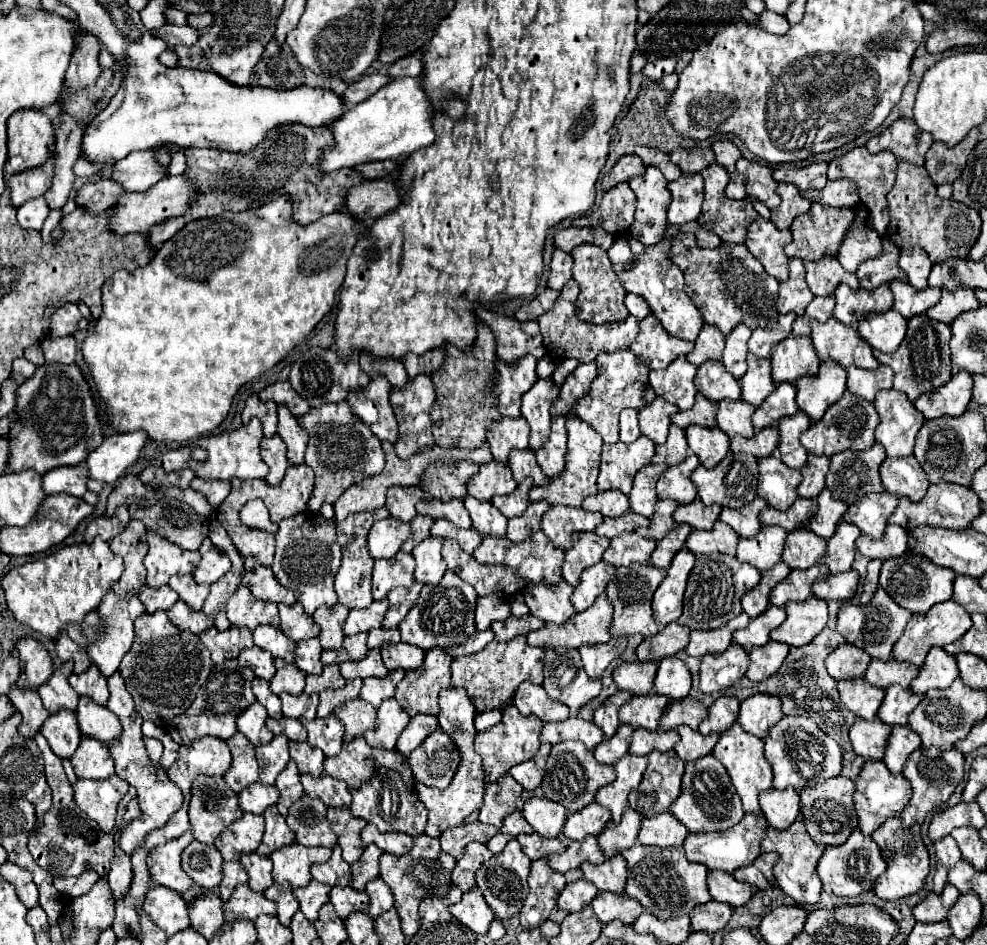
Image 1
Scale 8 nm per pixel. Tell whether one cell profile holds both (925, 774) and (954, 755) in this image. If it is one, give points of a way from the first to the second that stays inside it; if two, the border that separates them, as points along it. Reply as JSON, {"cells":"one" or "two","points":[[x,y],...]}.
{"cells":"one","points":[[957,774]]}

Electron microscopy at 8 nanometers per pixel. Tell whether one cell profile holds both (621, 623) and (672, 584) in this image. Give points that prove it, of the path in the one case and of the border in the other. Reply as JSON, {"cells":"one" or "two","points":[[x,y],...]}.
{"cells":"two","points":[[660,628],[659,623],[654,618],[651,601],[653,600],[654,592],[667,576],[667,569]]}

